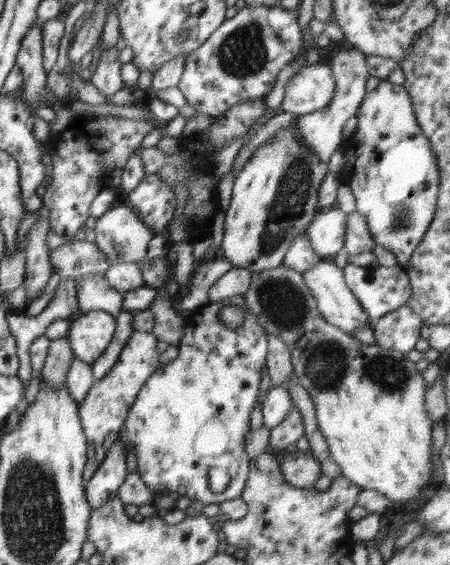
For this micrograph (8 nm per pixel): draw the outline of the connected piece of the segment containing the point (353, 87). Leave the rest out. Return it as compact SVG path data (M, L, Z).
M357 48L344 49L332 59L330 64L333 77L337 82L334 89L334 97L332 102L323 110L301 115L295 120L295 128L297 128L297 136L303 140L303 144L311 148L320 162L328 164L334 151L339 143L343 140L342 132L346 121L358 112L360 103L364 99L366 92L366 80L370 77L365 63L367 54L364 54Z

